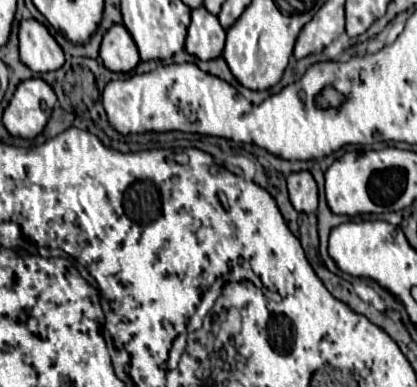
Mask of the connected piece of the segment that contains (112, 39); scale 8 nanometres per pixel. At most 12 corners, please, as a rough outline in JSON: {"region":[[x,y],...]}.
{"region":[[123,24],[101,42],[99,56],[111,72],[131,72],[139,52]]}

